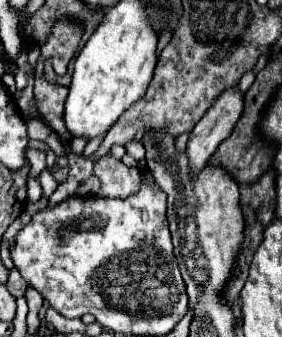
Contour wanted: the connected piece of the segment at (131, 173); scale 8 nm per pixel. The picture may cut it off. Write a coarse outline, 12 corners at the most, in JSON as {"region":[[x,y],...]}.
{"region":[[112,156],[96,162],[98,196],[126,198],[138,192],[140,170]]}

